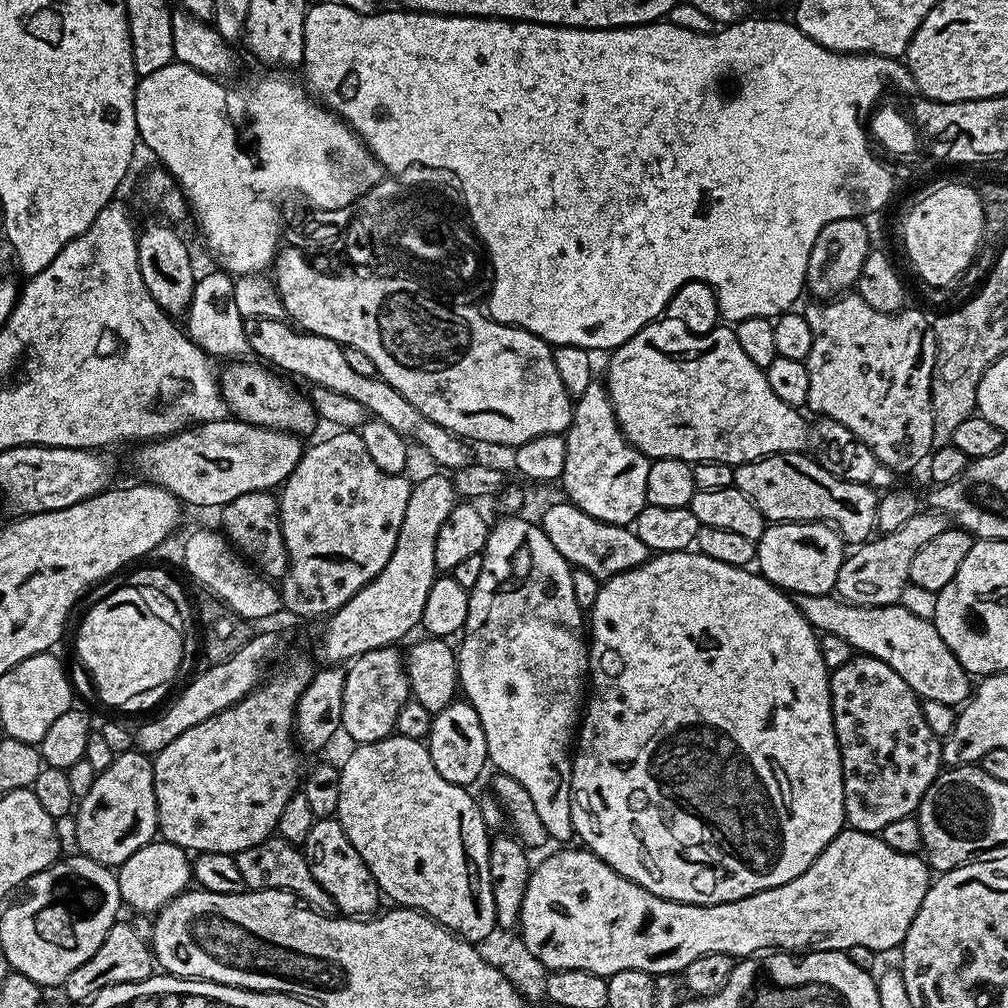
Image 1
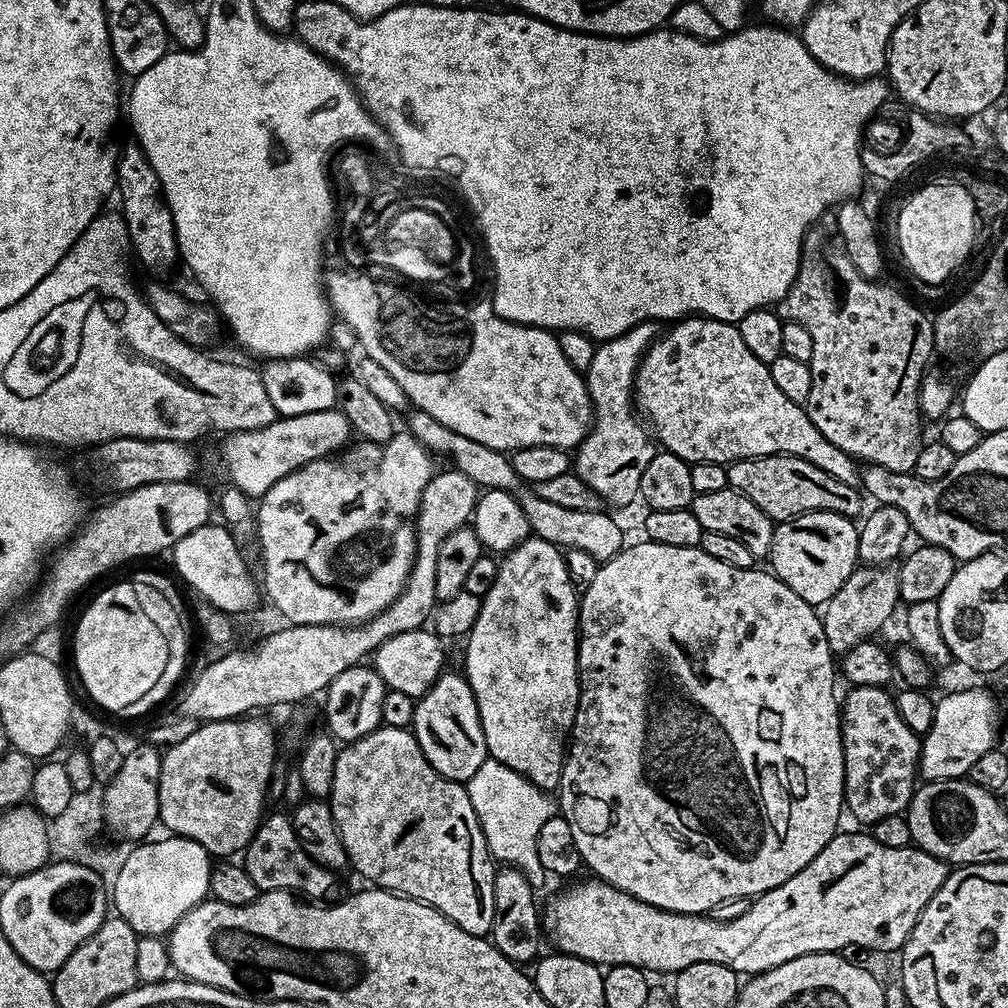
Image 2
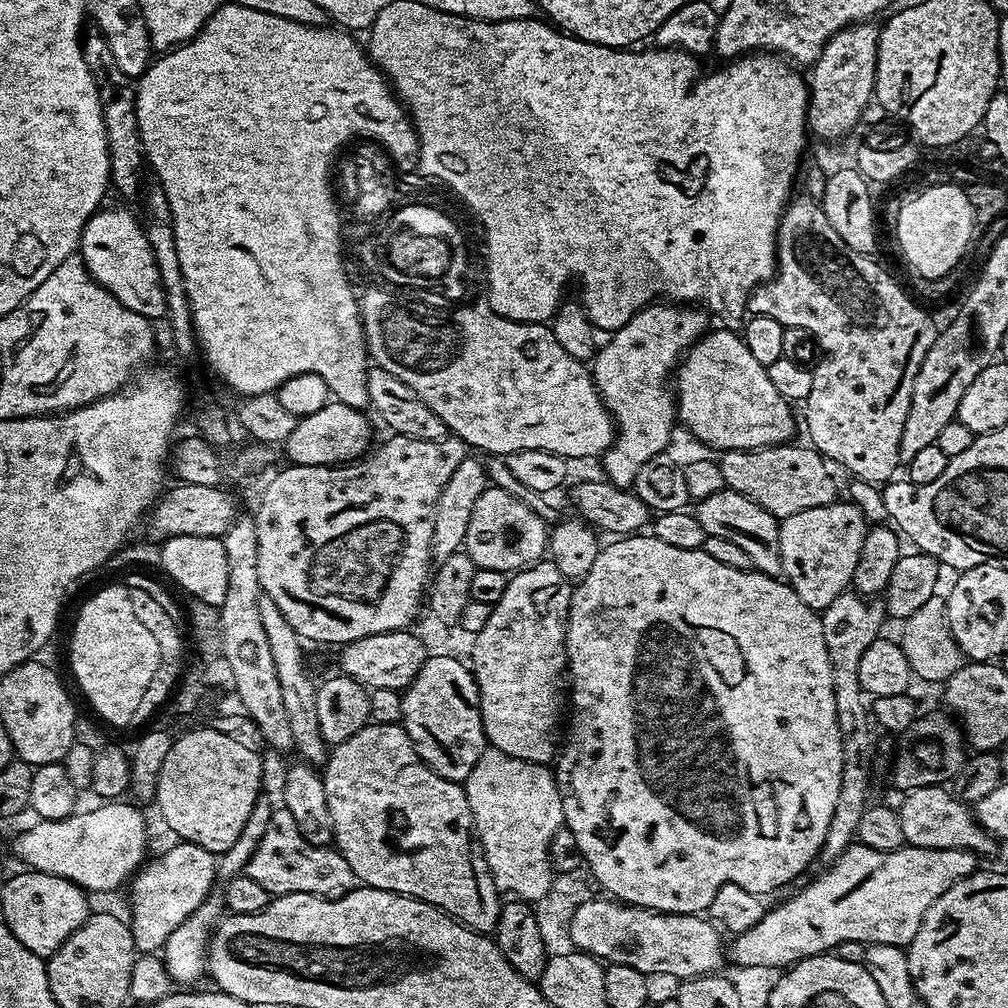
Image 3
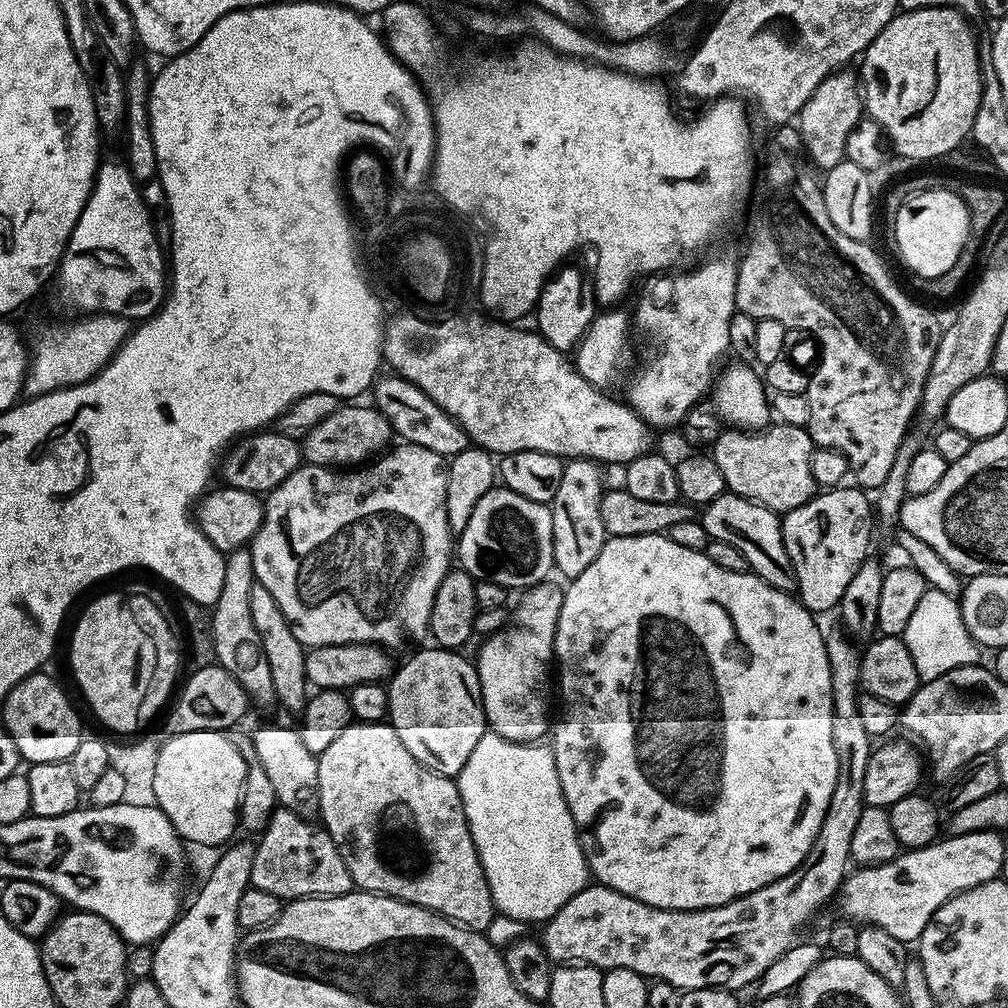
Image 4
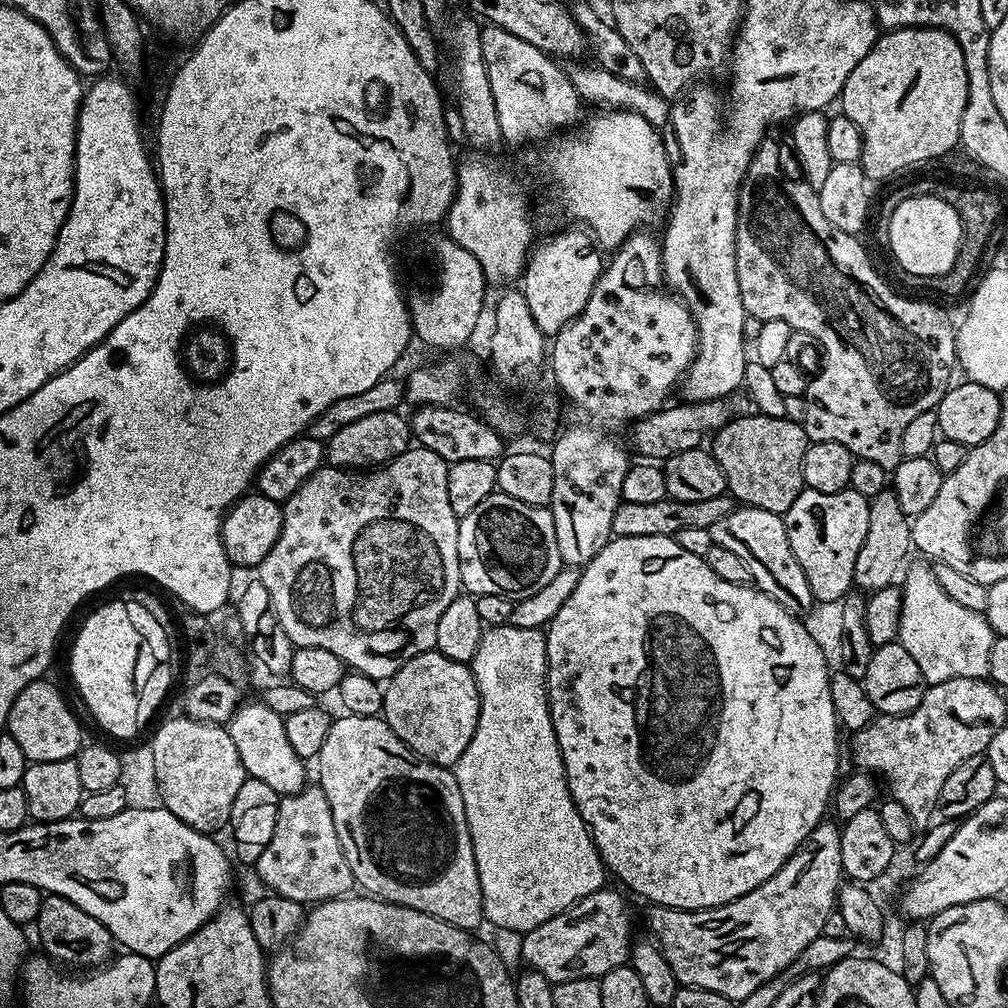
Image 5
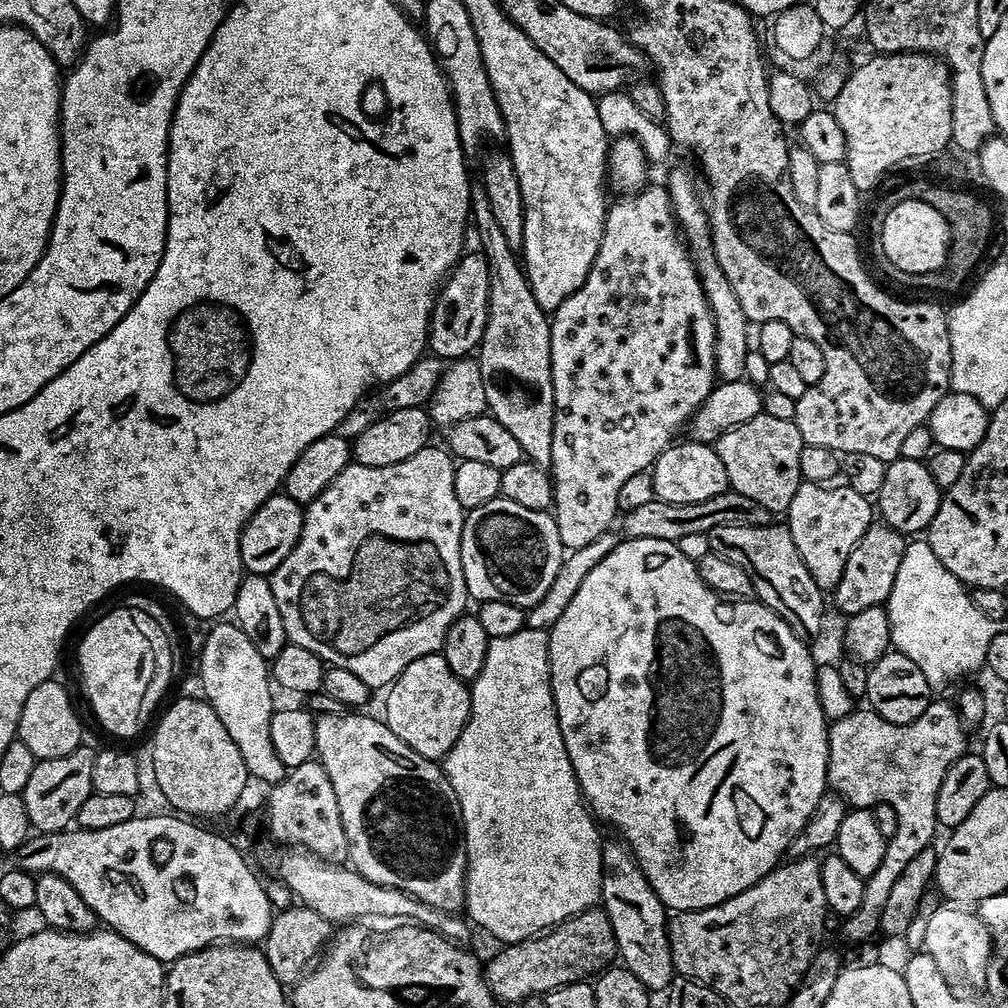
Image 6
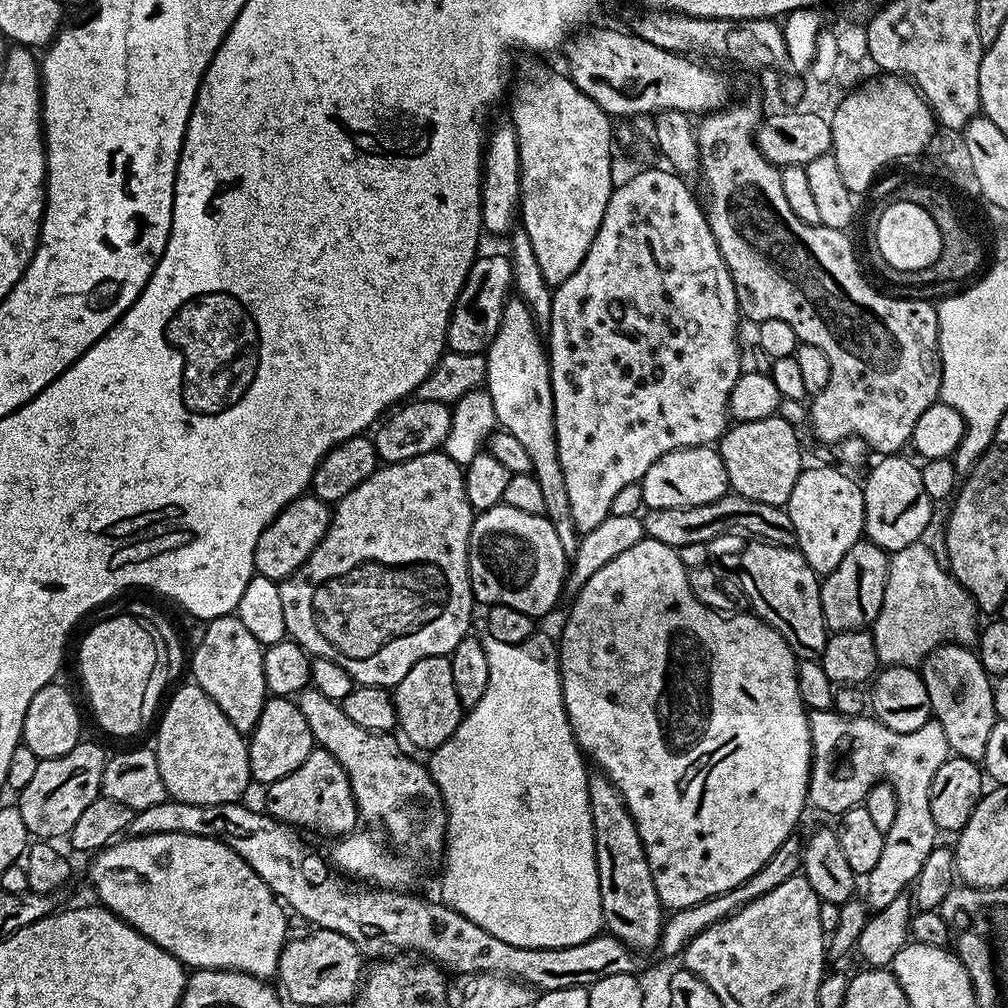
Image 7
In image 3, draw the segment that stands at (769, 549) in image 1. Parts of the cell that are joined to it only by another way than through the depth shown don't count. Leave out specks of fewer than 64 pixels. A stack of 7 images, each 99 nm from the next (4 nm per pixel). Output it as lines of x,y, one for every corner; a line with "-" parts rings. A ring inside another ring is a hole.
837,502
818,506
814,510
802,510
780,520
780,557
784,576
792,589
806,602
806,606
822,610
834,602
851,585
854,566
858,566
858,554
862,550
866,521
858,506
851,502

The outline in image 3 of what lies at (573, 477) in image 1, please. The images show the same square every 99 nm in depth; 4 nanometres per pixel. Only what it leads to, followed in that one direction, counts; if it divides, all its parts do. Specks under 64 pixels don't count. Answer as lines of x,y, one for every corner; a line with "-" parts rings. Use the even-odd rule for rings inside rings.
653,302
611,333
605,344
603,341
599,345
590,371
614,425
612,445
602,457
603,475
611,484
631,489
638,470
642,470
650,458
669,451
672,427
678,424
672,379
684,353
709,331
708,320
709,313
696,306

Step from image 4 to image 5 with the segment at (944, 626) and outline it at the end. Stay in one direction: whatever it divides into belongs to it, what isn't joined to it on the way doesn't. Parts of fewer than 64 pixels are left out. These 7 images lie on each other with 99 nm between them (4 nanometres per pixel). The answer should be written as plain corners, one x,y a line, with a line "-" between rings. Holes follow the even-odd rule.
927,563
907,569
903,577
904,613
900,619
898,642
918,662
928,684
946,682
950,678
983,680
990,666
990,646
994,633
983,614
968,610
954,602
942,590
933,569
-
925,564
925,565
924,565

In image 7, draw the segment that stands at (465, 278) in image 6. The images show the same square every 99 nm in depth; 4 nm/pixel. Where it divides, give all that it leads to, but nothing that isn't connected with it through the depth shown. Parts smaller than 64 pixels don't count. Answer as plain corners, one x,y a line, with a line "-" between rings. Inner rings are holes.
505,253
477,257
451,312
447,328
447,349
460,354
483,353
499,328
501,312
511,290
512,263

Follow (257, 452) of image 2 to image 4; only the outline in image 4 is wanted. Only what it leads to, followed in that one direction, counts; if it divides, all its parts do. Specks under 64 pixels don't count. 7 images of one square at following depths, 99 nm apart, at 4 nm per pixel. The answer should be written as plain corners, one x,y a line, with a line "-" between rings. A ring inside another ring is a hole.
340,406
334,414
330,414
330,418
318,422
318,426
314,426
314,430
310,430
310,434
304,437
302,456
307,463
321,464
323,468
333,470
344,470
349,466
363,465
381,455
393,440
394,433
390,422
375,406
368,408

